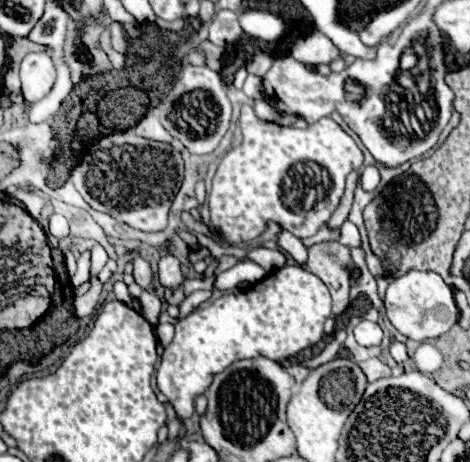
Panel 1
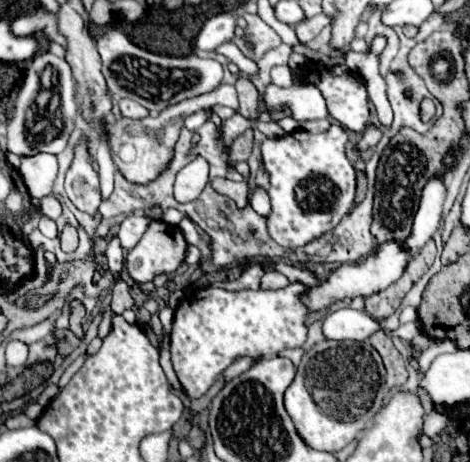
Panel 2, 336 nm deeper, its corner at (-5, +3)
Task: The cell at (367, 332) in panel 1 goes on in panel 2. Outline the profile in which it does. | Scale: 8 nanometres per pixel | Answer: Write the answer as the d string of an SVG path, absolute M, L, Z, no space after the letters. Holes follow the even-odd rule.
M343 307L333 311L323 321L323 333L333 341L367 341L373 333L377 333L381 325L365 311L355 311L351 307Z

